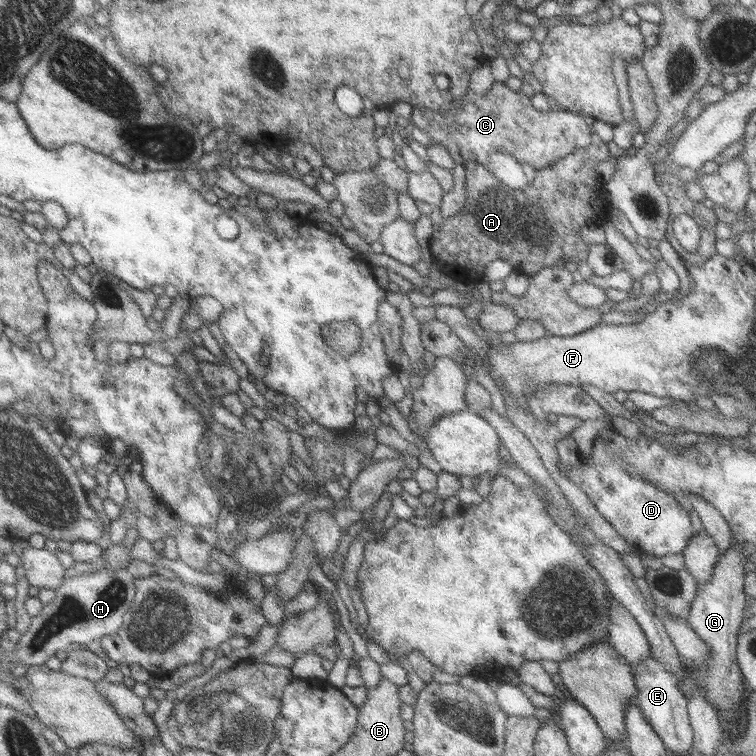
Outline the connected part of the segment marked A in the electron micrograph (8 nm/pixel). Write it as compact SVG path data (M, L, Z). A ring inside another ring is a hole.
M590 134L586 145L577 147L575 152L567 154L550 166L535 170L533 180L527 182L523 190L517 191L505 185L501 185L501 188L489 188L490 173L486 168L477 162L465 162L461 165L464 169L465 202L459 212L444 220L441 228L433 229L430 236L430 254L434 259L432 266L455 282L472 286L483 281L485 265L492 260L507 262L513 270L523 273L527 278L542 267L553 267L571 261L585 262L589 243L582 240L580 227L590 220L603 228L603 222L607 222L609 217L607 205L602 198L603 182L594 170L596 165L605 161L608 156L607 144L596 134Z

